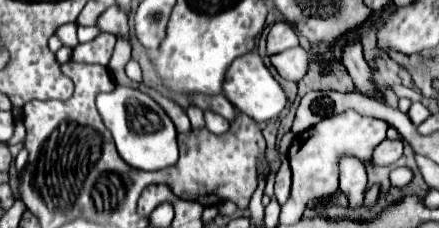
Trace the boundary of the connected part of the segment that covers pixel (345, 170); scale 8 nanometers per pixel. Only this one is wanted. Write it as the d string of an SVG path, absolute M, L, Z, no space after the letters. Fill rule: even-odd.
M355 158L341 160L341 192L349 198L349 208L363 206L363 194L367 188L367 172L365 166Z

